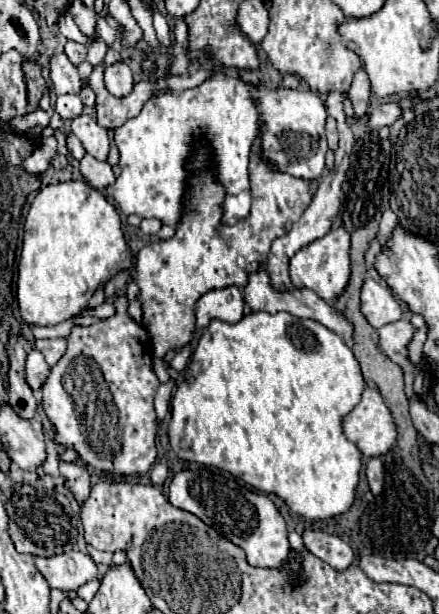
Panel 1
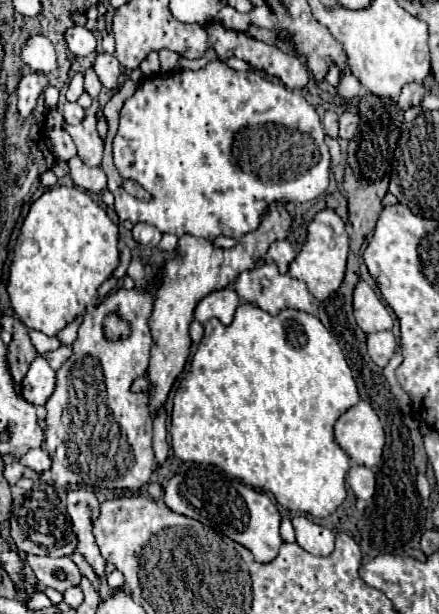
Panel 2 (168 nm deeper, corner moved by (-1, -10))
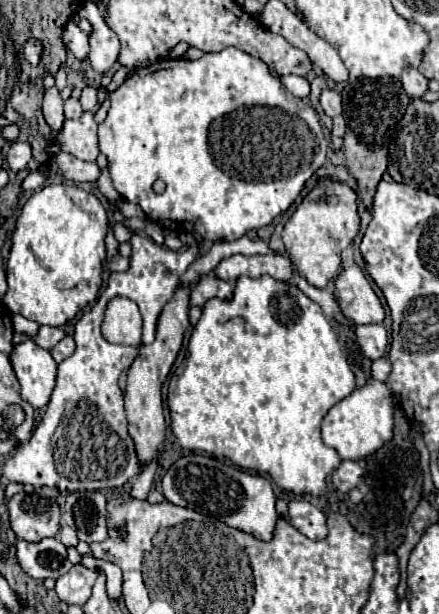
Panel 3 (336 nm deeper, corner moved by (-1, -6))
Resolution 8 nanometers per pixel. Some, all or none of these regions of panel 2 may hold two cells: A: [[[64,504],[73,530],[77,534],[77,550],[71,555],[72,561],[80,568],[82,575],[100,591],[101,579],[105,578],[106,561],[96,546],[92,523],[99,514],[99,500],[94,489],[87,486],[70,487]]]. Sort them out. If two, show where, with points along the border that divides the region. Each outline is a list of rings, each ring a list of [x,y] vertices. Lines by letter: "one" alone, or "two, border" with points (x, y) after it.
A: two, border (77, 549), (89, 564), (101, 578)

